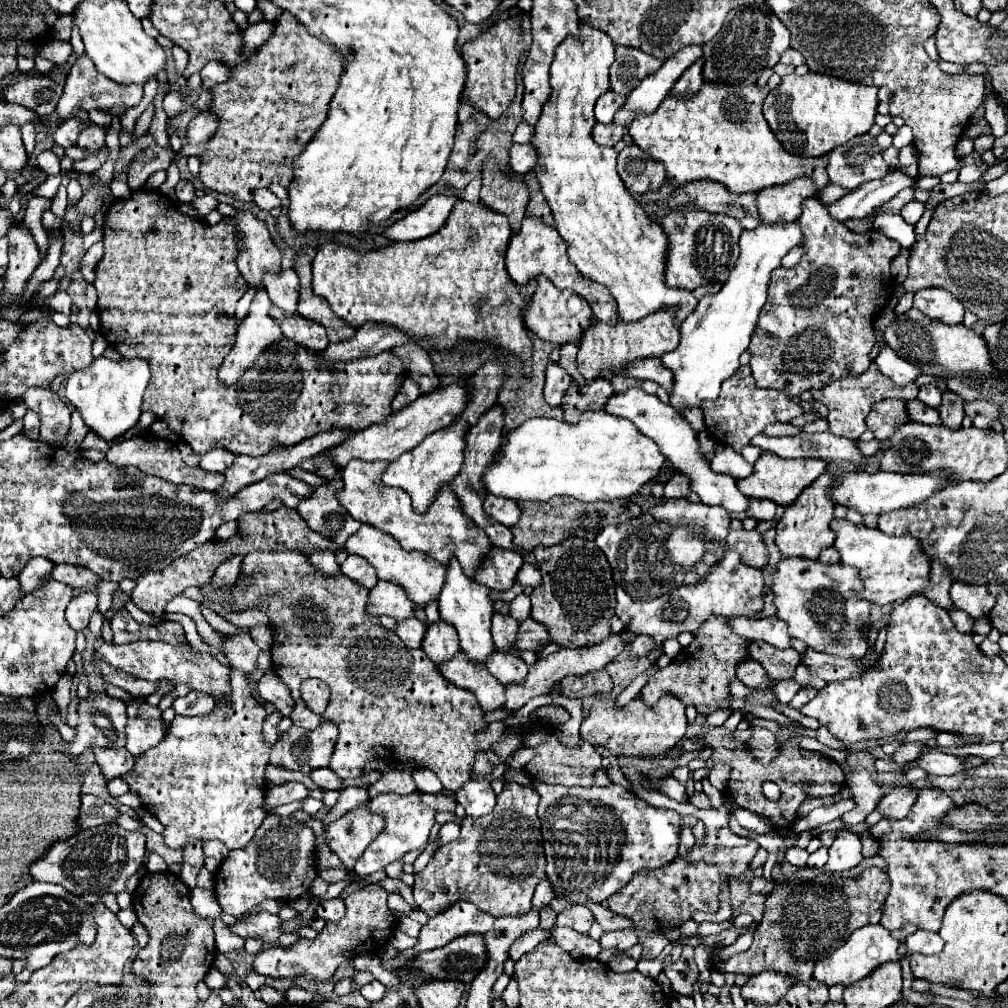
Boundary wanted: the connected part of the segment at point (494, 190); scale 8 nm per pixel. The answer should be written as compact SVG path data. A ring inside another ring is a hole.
M490 159L484 167L486 169L482 173L480 201L492 211L506 215L512 233L520 231L520 223L524 219L526 203L528 203L528 189L518 177L510 179L504 173L500 173Z

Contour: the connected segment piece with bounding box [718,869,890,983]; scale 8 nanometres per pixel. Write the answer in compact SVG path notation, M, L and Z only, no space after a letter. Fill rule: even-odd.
M866 869L856 879L842 879L842 881L836 881L830 873L820 873L812 881L800 881L792 875L788 885L776 883L776 891L766 897L764 917L754 933L754 941L750 949L730 957L724 963L718 963L718 971L742 973L748 977L762 971L780 971L780 973L792 975L794 983L806 983L808 979L812 979L814 965L820 959L828 957L832 951L836 951L840 945L844 945L850 939L852 931L870 923L880 923L880 917L882 917L880 907L888 897L888 887L890 887L890 879L880 869Z

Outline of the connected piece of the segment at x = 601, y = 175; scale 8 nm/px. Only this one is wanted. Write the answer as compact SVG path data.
M580 25L580 37L568 37L562 41L562 45L556 49L556 57L550 65L550 87L552 93L548 97L548 103L542 109L542 115L534 127L534 137L530 143L538 151L538 163L534 165L536 179L540 183L540 191L544 193L552 215L556 223L556 231L560 237L570 245L568 255L578 267L578 271L588 277L590 281L596 281L612 293L616 305L618 305L618 319L620 321L640 321L646 315L674 307L676 309L676 325L680 327L682 321L696 309L696 297L690 295L690 291L670 289L664 283L664 263L668 253L668 237L664 229L658 223L652 223L646 213L640 209L640 205L634 201L632 195L628 195L618 171L616 171L616 157L618 151L614 147L600 147L592 139L592 127L596 123L594 119L594 103L596 99L610 89L608 69L614 61L614 45L612 39L592 29L590 25Z

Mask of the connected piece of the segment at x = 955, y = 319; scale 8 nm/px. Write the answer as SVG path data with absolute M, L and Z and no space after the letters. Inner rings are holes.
M936 287L916 291L914 307L920 309L926 317L946 325L958 325L964 319L964 307L958 303L958 299L954 299L952 293Z

